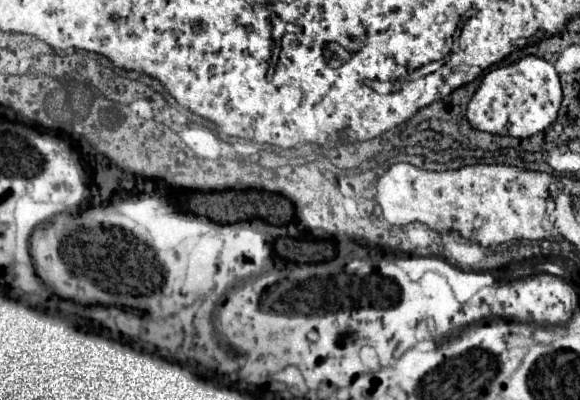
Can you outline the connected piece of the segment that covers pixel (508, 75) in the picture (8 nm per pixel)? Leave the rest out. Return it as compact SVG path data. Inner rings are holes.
M526 56L506 68L496 68L484 76L480 88L468 104L466 118L474 130L510 134L514 138L530 138L546 130L556 120L560 102L562 88L554 66L542 58ZM514 118L520 118L520 124L514 124Z

